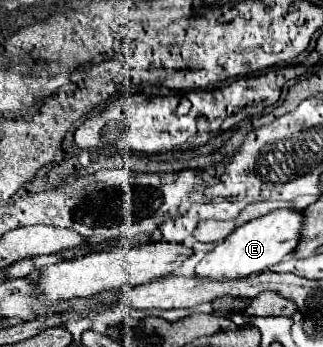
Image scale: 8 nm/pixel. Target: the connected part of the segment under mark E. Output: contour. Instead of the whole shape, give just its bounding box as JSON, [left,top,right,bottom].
[196,210,302,282]

